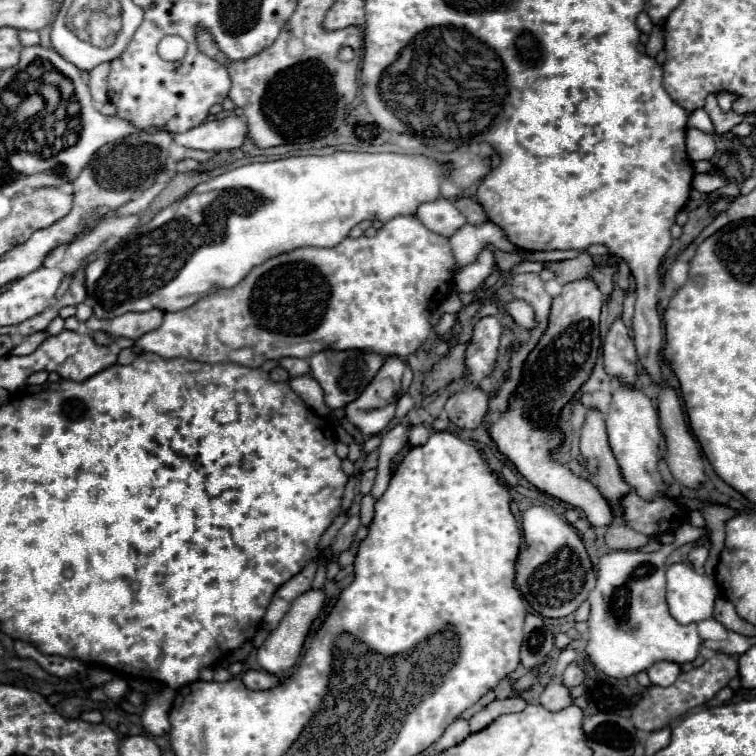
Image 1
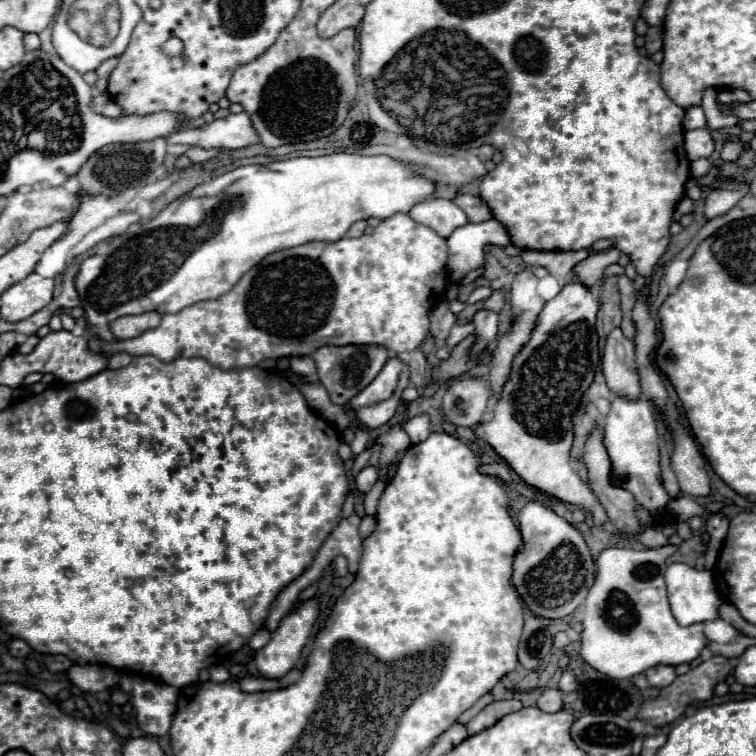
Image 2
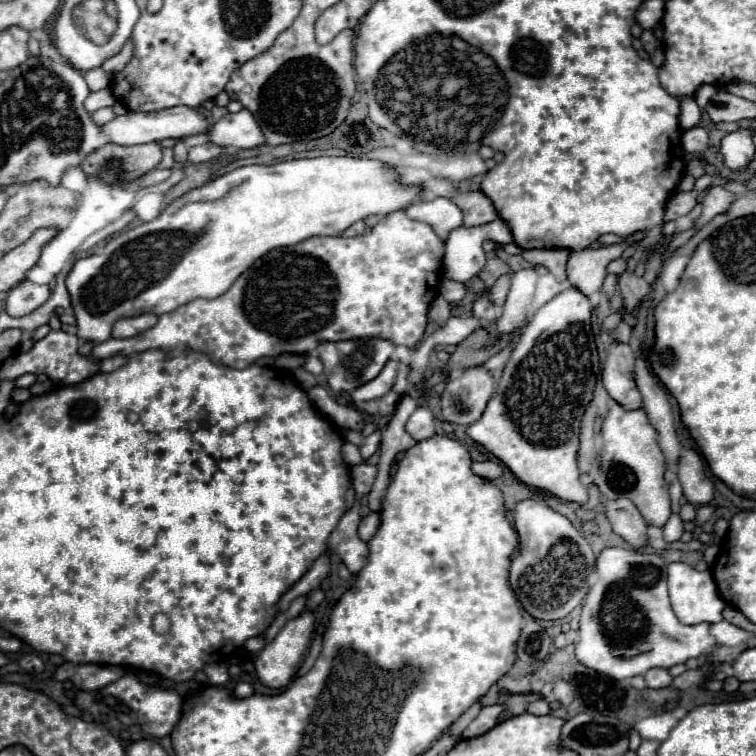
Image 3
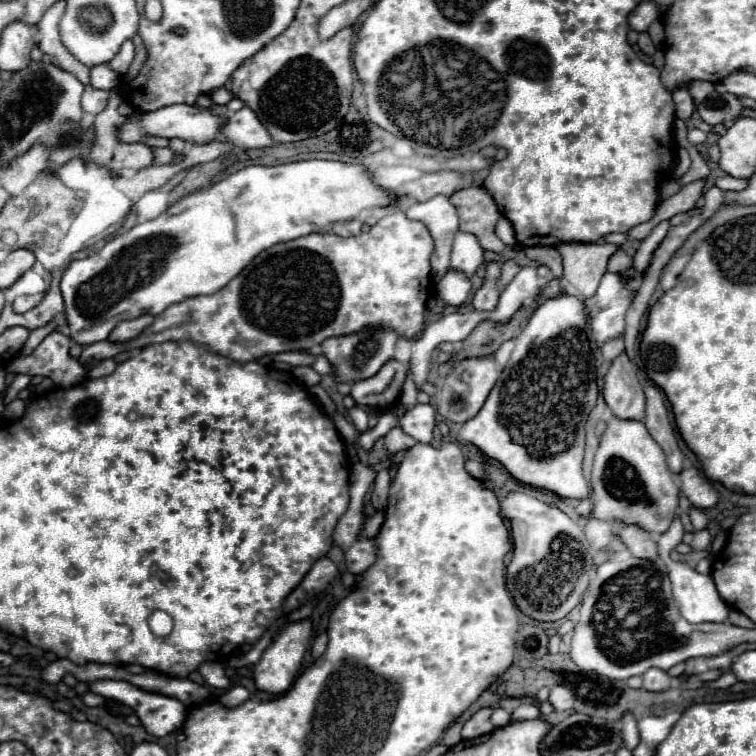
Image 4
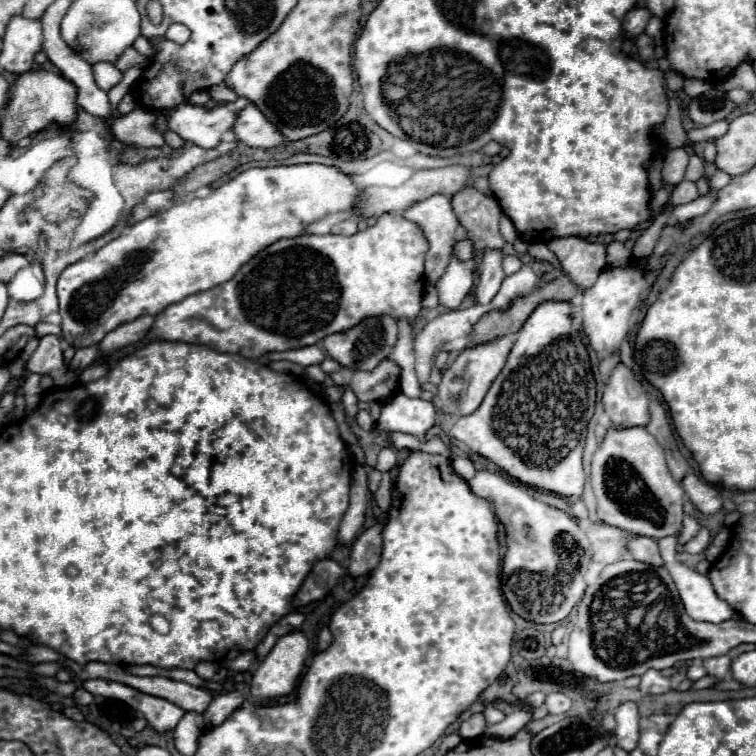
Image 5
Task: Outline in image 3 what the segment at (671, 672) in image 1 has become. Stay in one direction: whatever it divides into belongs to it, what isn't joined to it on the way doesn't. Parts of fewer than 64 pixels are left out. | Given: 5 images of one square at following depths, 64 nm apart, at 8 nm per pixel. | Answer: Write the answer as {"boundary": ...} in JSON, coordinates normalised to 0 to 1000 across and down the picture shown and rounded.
{"boundary":[[[862,884],[852,892],[857,910],[881,910],[889,902],[889,894],[881,884]]]}

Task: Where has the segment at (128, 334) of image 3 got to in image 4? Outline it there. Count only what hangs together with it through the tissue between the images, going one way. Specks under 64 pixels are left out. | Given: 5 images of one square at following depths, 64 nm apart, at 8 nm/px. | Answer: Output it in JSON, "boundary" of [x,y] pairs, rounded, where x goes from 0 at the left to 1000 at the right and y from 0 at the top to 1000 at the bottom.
{"boundary":[[[198,415],[175,421],[175,423],[161,423],[161,426],[146,439],[143,450],[148,450],[148,452],[175,450],[175,447],[180,447],[190,434],[196,434],[201,426],[204,426],[204,418],[198,418]]]}

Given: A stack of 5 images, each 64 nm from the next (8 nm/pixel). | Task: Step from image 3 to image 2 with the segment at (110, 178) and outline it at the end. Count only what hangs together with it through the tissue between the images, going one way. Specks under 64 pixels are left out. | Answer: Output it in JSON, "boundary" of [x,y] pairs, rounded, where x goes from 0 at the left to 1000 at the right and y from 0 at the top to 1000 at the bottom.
{"boundary":[[[204,183],[204,185],[177,188],[177,190],[143,190],[132,196],[127,204],[122,204],[119,212],[111,217],[111,222],[106,222],[103,262],[111,265],[116,259],[130,259],[130,257],[151,262],[164,251],[190,241],[204,220],[209,222],[214,220],[217,209],[220,209],[220,183]]]}

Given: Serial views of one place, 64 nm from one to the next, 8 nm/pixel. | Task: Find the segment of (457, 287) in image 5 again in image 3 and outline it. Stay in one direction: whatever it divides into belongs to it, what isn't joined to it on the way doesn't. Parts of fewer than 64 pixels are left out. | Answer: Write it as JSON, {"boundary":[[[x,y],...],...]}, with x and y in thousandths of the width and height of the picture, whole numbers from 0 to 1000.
{"boundary":[[[587,368],[585,376],[582,376],[582,389],[585,389],[595,402],[608,402],[608,397],[611,397],[614,389],[616,389],[616,381],[614,381],[614,376],[608,376],[608,373],[601,373],[601,370]]]}

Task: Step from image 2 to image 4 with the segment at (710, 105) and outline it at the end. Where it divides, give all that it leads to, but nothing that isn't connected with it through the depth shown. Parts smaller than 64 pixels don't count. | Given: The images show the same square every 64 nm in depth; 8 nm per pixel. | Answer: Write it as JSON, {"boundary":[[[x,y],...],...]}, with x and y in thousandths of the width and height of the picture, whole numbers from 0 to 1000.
{"boundary":[[[915,108],[915,111],[910,114],[910,122],[915,124],[918,135],[923,135],[923,138],[926,138],[942,119],[944,119],[944,111],[942,111],[942,108]]]}

